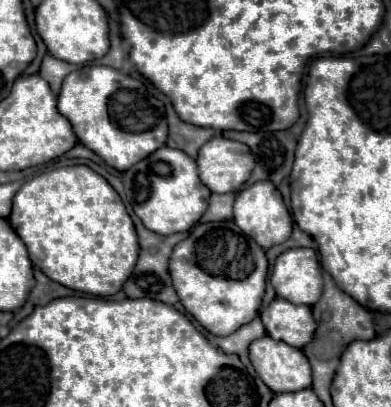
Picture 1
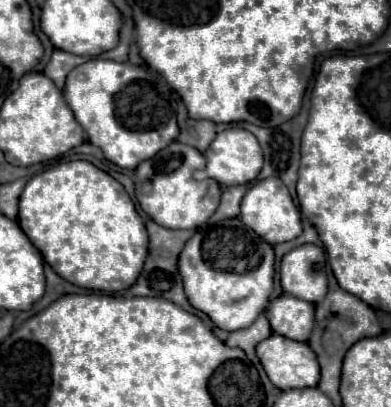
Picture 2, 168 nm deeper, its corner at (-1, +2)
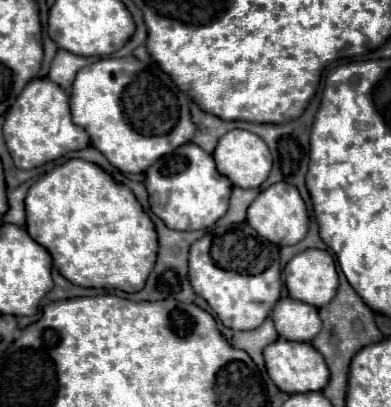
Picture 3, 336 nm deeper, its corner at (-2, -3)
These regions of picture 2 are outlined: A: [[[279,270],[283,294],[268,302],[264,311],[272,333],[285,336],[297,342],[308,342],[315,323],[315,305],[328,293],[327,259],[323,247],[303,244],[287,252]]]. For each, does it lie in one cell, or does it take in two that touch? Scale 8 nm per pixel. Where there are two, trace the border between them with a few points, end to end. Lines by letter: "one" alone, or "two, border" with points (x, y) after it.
A: two, border (283, 293), (285, 292), (310, 301), (314, 305)

